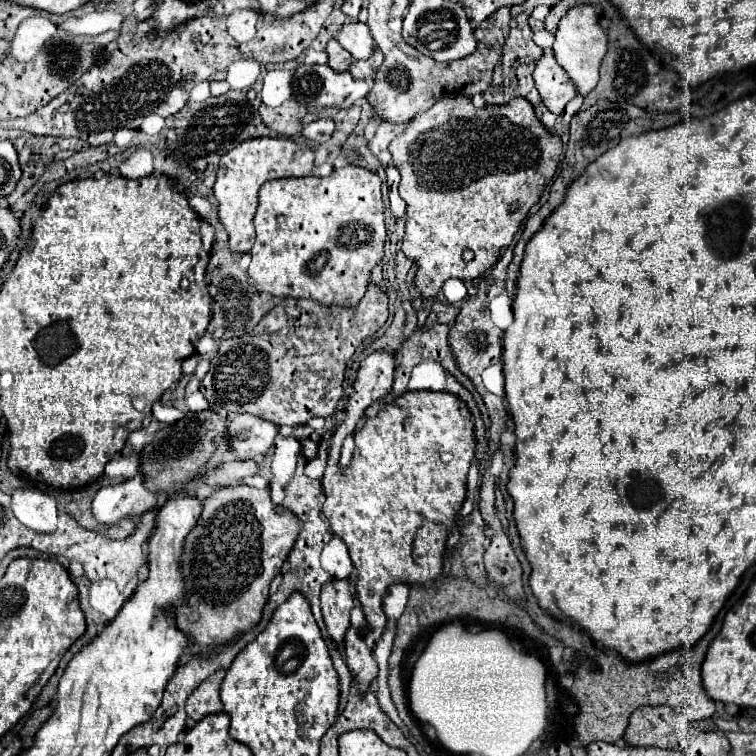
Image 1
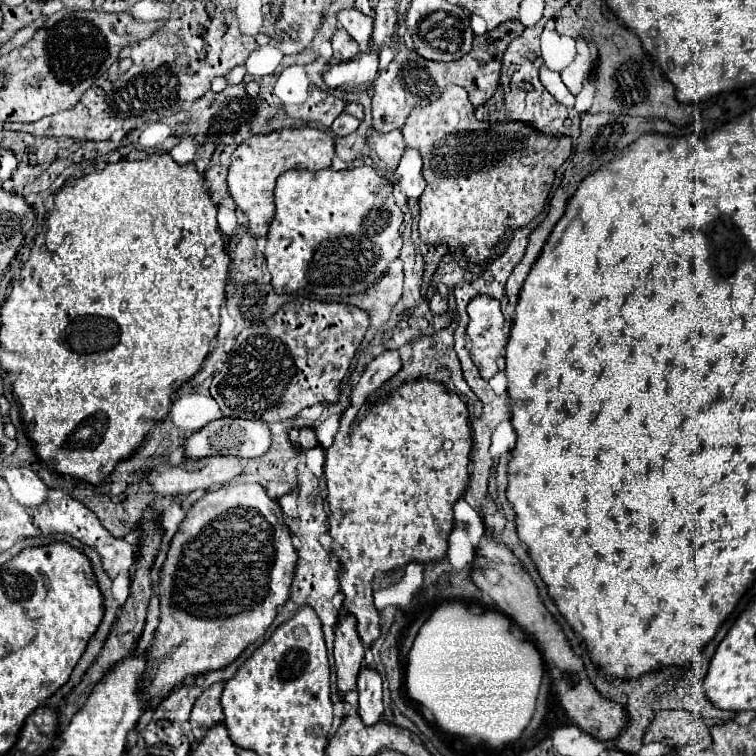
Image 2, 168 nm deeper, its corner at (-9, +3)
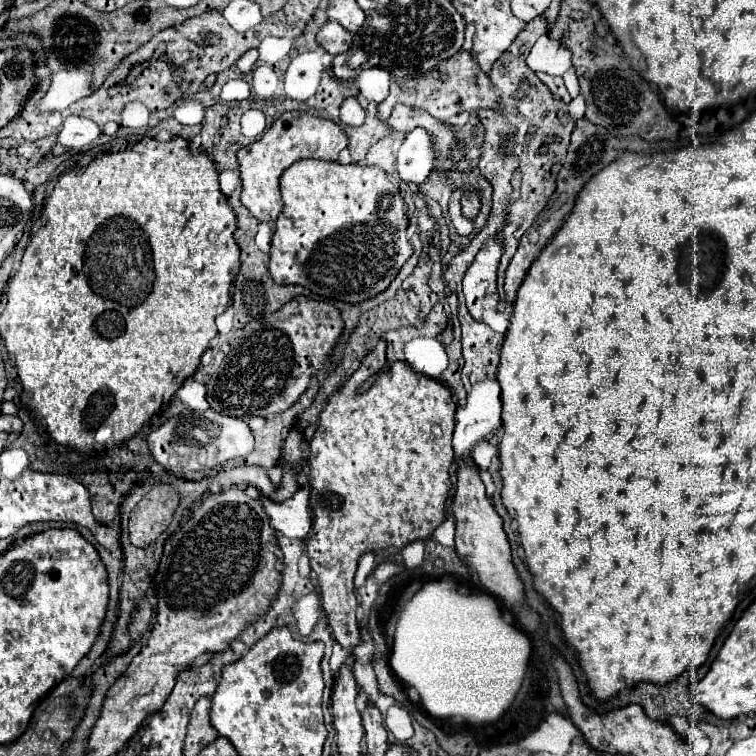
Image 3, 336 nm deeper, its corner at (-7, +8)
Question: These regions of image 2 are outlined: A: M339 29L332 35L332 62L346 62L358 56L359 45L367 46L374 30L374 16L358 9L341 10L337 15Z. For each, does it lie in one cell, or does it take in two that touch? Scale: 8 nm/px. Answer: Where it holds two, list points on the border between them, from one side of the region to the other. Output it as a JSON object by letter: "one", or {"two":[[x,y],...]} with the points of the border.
{"A":{"two":[[339,27],[343,28],[359,44]]}}

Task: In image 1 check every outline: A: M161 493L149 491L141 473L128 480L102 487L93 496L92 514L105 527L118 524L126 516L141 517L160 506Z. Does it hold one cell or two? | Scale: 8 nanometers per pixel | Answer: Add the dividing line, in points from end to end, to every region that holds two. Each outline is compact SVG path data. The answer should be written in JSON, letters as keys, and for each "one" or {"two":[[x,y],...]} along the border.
{"A":"one"}

